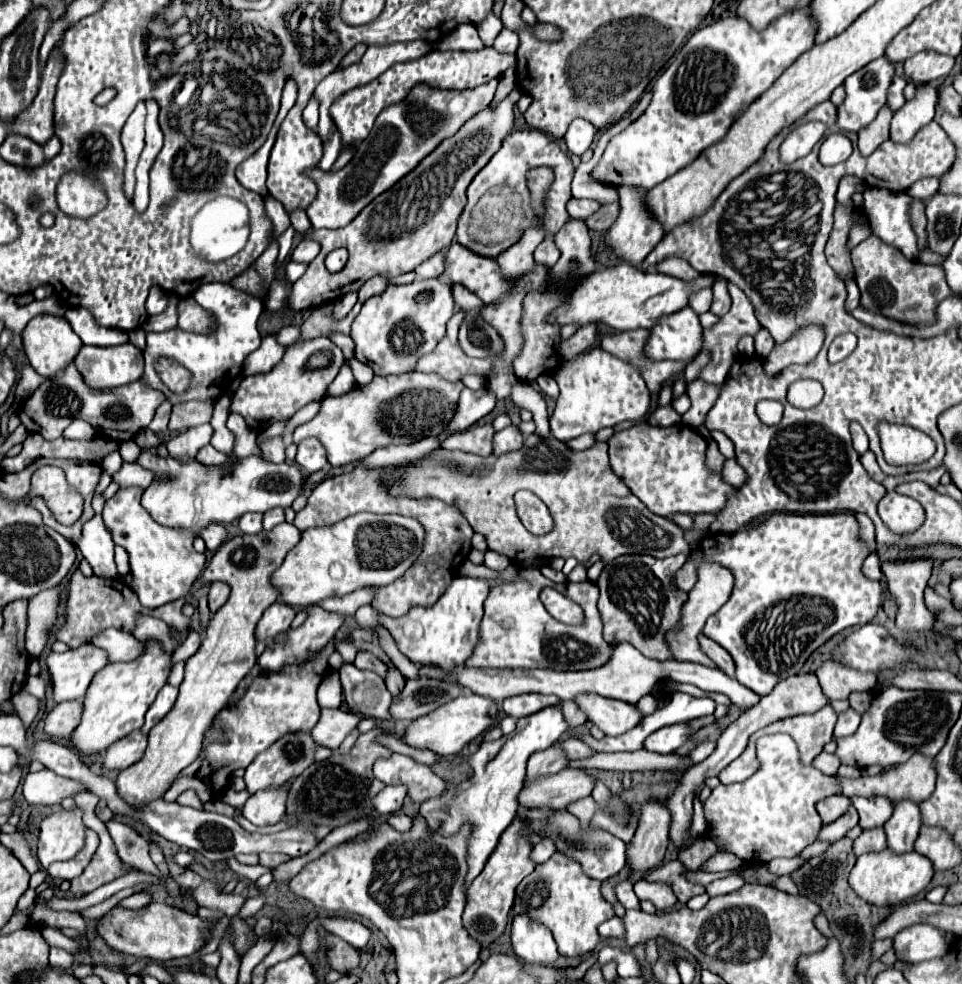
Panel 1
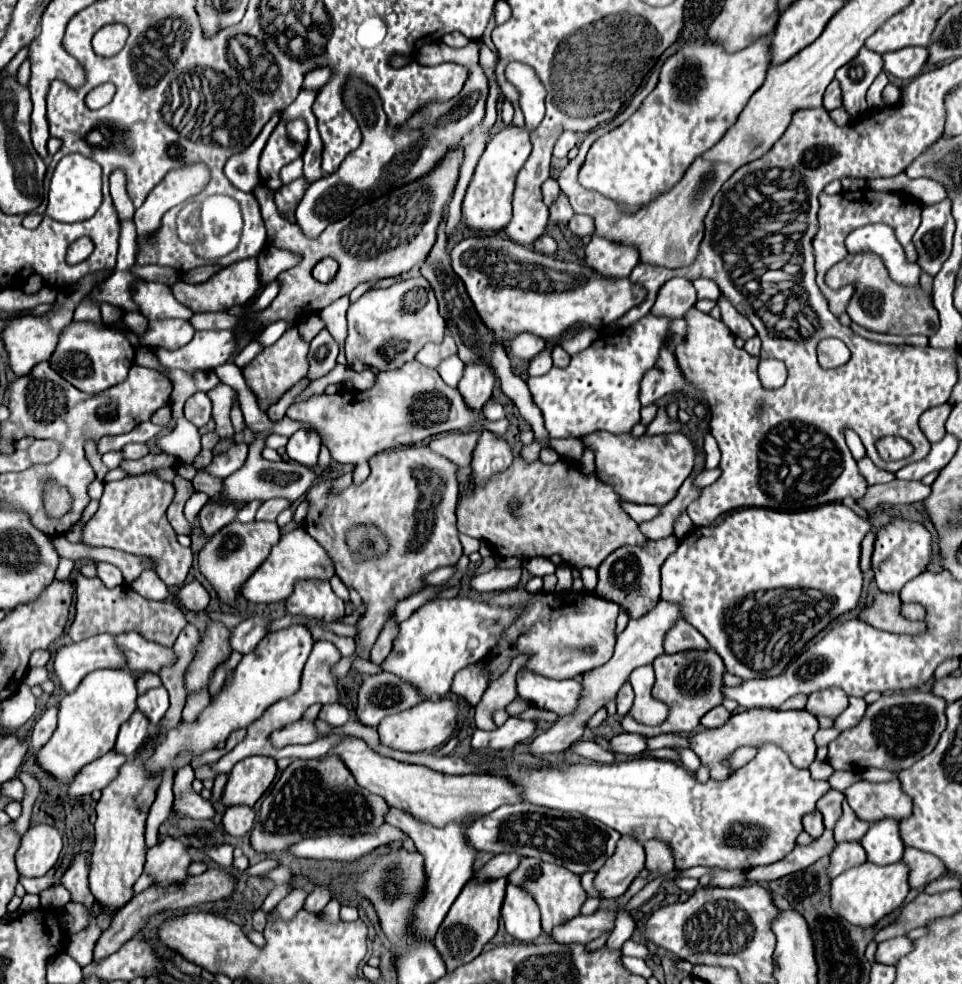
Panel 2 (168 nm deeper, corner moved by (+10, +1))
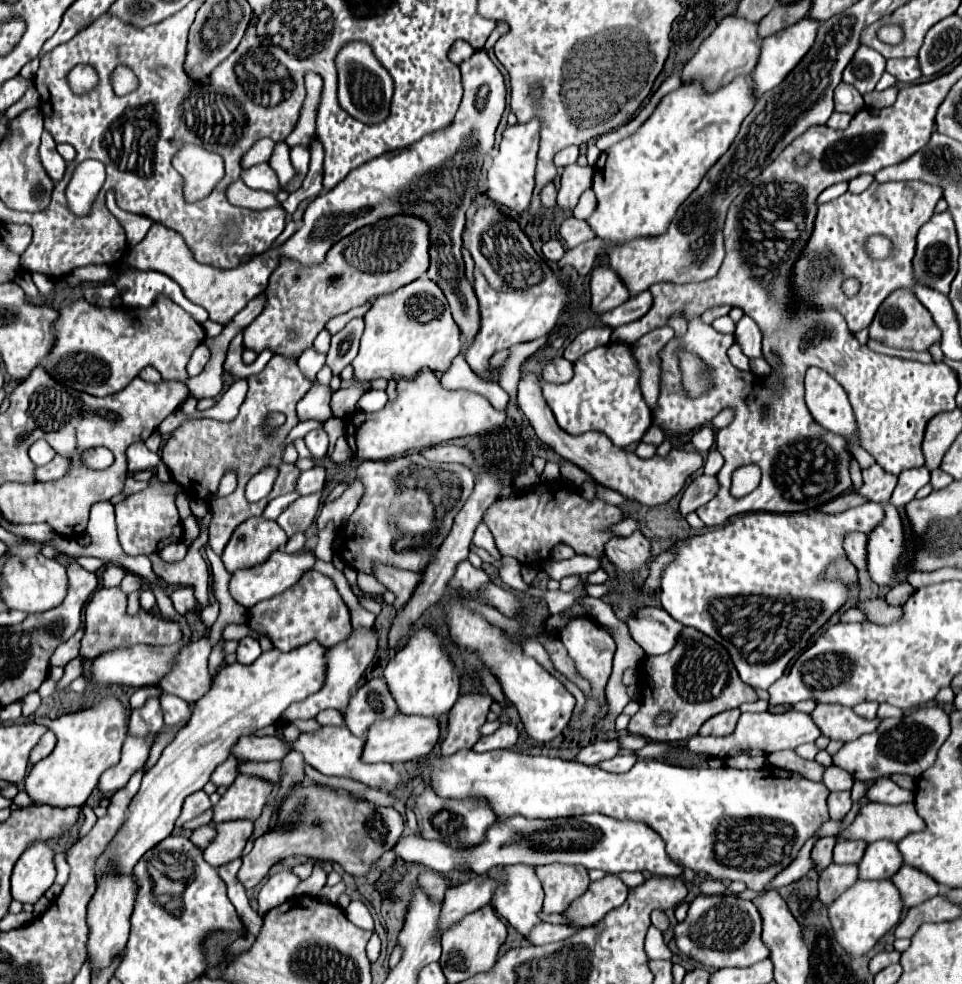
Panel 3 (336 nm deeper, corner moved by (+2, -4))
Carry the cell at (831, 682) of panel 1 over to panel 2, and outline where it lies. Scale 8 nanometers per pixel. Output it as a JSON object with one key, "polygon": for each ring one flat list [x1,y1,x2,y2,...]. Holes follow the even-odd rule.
{"polygon":[[827,688,821,692,813,692,813,696,809,696,807,702,807,710,815,716,831,716,837,718,849,704,849,696,845,696,845,692,841,688]]}

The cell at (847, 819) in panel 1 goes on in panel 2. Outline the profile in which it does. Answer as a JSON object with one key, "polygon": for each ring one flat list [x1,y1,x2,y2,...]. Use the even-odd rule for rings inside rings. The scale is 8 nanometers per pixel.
{"polygon":[[829,790,819,802,817,802,817,810,821,810,823,814,823,822,827,830,833,830,837,820,841,818,841,802,843,802,843,794,839,790]]}

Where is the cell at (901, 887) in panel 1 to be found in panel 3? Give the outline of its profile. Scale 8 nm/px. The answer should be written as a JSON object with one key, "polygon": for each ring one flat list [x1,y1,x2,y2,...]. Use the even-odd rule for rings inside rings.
{"polygon":[[889,879,857,881,829,907,829,921,833,925,837,943,851,957,861,957,861,955,867,955,873,949,873,945,899,923,901,911,903,911,901,895]]}

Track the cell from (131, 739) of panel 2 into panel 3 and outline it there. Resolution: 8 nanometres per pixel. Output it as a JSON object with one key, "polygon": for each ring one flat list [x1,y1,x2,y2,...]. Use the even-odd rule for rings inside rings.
{"polygon":[[149,697,141,709,131,711,129,731,139,737,159,733,163,729,163,711,157,697]]}

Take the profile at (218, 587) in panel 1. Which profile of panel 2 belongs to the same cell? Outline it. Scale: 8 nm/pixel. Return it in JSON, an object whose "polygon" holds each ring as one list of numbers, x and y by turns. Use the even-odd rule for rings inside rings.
{"polygon":[[189,582,185,584,179,592,177,592,177,600,183,608,193,610,193,612,201,612,207,608,209,604,209,592,201,586,201,582]]}

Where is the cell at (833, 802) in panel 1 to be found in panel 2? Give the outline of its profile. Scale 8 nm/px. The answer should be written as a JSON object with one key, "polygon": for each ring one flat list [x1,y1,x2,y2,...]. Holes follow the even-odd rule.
{"polygon":[[811,812,811,814,805,814,803,816,803,826,805,826,805,832,811,834,813,838,819,838,823,834,823,820,821,820,821,812]]}

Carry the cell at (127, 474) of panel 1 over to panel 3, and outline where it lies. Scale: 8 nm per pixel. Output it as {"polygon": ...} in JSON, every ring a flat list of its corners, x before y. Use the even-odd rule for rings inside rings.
{"polygon":[[273,355,261,373,249,377,247,397,239,409,239,415,233,421,225,423,225,421,209,419,209,417,187,421,181,427,177,427,171,433,171,439,165,443,161,459,171,471,173,481,179,483,189,497,207,501,213,513,211,523,209,523,209,545,217,555,223,553,237,525,241,525,249,517,261,517,271,499,295,489,295,483,301,471,295,467,295,463,283,461,283,451,285,451,285,439,289,431,299,423,295,405,309,391,311,385,313,383,309,383,303,377,301,369,297,367,293,359,287,359,283,355],[271,411,283,411,289,415,289,419,287,419,287,427,279,429,277,437,267,439,263,435,263,419],[267,465,273,465,279,469,279,485,277,489,273,489,273,493,265,497,265,501,249,503,245,499,245,485,255,473,259,473],[227,471,233,471,237,475,237,489,225,497,225,507,221,507,221,497,217,497,217,487,219,487,221,477]]}

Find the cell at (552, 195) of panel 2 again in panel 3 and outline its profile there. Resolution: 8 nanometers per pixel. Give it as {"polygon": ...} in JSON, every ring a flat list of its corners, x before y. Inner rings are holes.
{"polygon":[[553,183,545,185,545,189,541,189,541,203,543,203,543,207,553,207,555,205,555,197,557,197,557,191,555,191]]}

